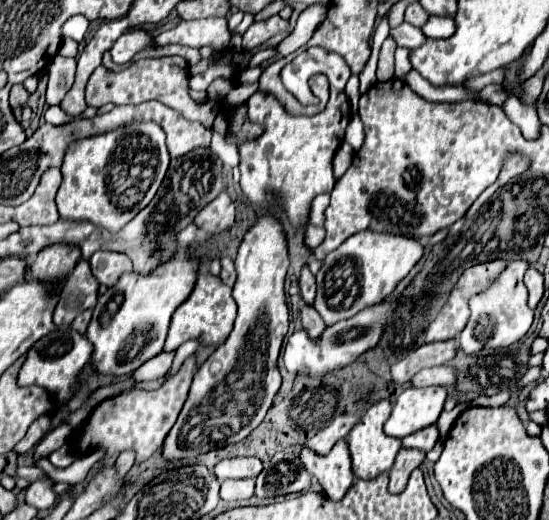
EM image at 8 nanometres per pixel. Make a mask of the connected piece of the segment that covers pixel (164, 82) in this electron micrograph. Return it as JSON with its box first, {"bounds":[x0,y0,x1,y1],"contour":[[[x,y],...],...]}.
{"bounds":[85,56,219,128],"contour":[[[181,56],[151,60],[151,74],[145,74],[143,66],[139,66],[139,68],[133,66],[131,74],[115,74],[115,72],[109,72],[107,68],[99,66],[99,68],[95,68],[95,72],[91,74],[91,78],[87,82],[85,100],[87,100],[87,106],[93,106],[93,108],[101,108],[103,104],[109,104],[109,102],[115,106],[123,106],[123,104],[141,104],[147,100],[159,100],[159,102],[167,104],[169,108],[177,110],[179,114],[183,114],[185,118],[201,122],[205,128],[211,128],[215,116],[219,114],[217,102],[197,104],[189,96],[189,66],[187,66],[187,60]]]}

